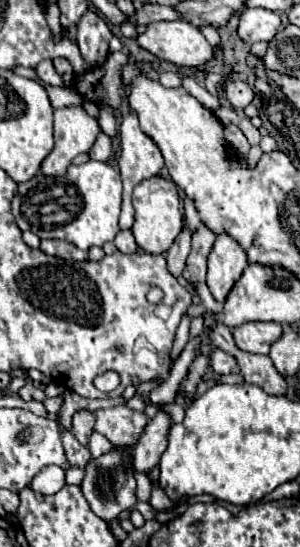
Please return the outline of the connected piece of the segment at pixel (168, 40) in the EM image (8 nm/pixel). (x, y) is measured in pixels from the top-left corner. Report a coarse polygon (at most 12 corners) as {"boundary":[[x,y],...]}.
{"boundary":[[184,20],[148,24],[136,42],[176,66],[214,56],[202,32]]}

